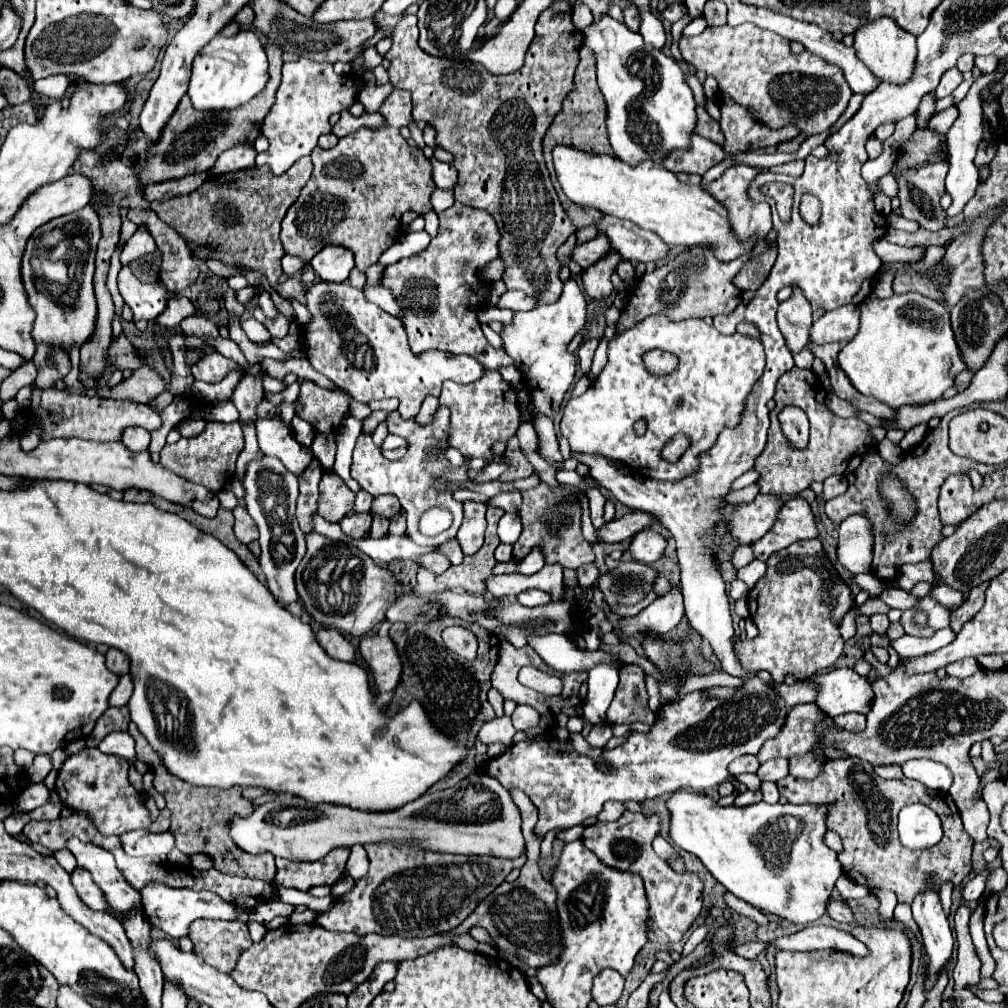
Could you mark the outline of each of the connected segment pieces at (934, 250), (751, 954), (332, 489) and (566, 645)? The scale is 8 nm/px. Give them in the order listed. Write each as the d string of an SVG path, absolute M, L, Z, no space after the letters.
M939 245L939 247L927 247L927 251L925 251L925 261L921 261L919 265L915 265L915 269L917 271L925 271L925 269L929 269L929 267L933 267L943 255L945 255L945 245Z
M755 941L736 945L733 951L743 958L755 959L762 952L762 950L765 950L767 947L768 944L765 945L763 942Z
M327 473L319 483L319 515L331 523L337 523L353 509L355 493L345 485L345 481L333 473Z
M545 635L545 637L529 637L529 645L541 655L541 659L559 673L573 671L589 671L597 663L613 663L621 667L617 659L603 651L583 651L573 645L565 635Z

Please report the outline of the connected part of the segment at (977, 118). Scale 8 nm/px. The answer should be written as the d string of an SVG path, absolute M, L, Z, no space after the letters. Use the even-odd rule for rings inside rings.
M1000 60L998 66L994 72L985 77L979 77L967 97L957 105L959 109L959 117L957 121L953 123L953 127L949 129L947 133L947 143L949 143L949 173L947 173L947 193L951 195L953 203L951 207L947 209L947 215L949 217L955 217L957 213L963 211L963 207L967 205L967 201L975 195L975 189L979 185L979 173L977 173L977 167L973 165L973 159L975 159L975 153L977 153L977 145L981 143L981 135L983 135L983 111L981 111L981 99L979 99L979 93L981 89L994 78L998 70L1003 66L1003 62Z

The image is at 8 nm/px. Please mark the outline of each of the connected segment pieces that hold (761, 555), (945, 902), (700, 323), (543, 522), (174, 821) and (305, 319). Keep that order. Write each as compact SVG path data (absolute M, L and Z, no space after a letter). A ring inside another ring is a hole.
M791 497L785 507L779 511L779 517L773 525L773 529L761 537L753 545L755 559L767 561L771 553L777 553L779 549L785 549L787 545L793 545L797 541L815 539L819 535L815 515L803 497Z
M945 883L941 886L940 889L940 897L941 897L941 903L943 905L943 909L946 913L946 915L949 915L950 908L952 905L952 891L954 889L954 886L951 883Z
M651 315L639 325L621 331L617 337L609 341L607 347L607 365L597 375L593 385L581 395L571 399L565 405L565 413L561 419L561 435L567 437L571 451L599 453L609 459L617 459L627 465L631 471L639 475L647 475L657 481L679 481L679 477L687 477L691 469L697 465L697 457L715 445L715 437L725 427L737 427L745 409L745 401L759 377L765 369L765 349L757 337L749 335L719 335L713 325L707 325L703 319L687 319L687 321L671 321L663 315ZM651 349L661 349L673 353L679 363L675 371L669 375L653 375L645 369L643 355ZM637 421L647 423L645 435L637 435L633 425ZM687 433L691 437L691 447L683 453L677 463L667 463L661 459L661 447L675 435Z
M539 483L537 487L523 491L523 505L519 509L519 517L523 521L523 531L517 543L513 545L513 557L517 561L525 559L525 555L539 547L545 555L545 563L559 563L569 569L579 569L585 563L593 561L591 545L581 535L581 503L577 499L575 485L559 485L549 487L547 483Z
M129 723L129 733L133 737L137 737L137 757L143 759L151 771L155 773L153 779L153 787L165 797L167 801L167 809L171 811L171 833L175 835L177 841L177 849L185 855L193 855L193 853L203 853L209 855L215 863L215 869L221 873L231 873L231 875L241 875L241 877L253 877L253 879L263 879L263 881L271 881L275 879L275 863L273 863L273 855L271 853L263 853L263 855L249 855L245 851L239 851L235 847L235 843L231 841L231 837L227 835L227 821L233 815L241 815L247 817L253 811L251 801L241 797L241 787L231 787L227 791L217 791L211 787L195 787L189 785L177 777L173 777L159 761L159 755L147 745L145 739L139 739L139 729L135 723Z
M289 299L291 301L291 305L293 305L293 309L295 309L295 313L297 313L297 321L305 327L305 325L309 325L311 323L311 319L313 319L313 315L309 313L309 309L305 307L305 305L301 305L299 301L295 301L295 299Z

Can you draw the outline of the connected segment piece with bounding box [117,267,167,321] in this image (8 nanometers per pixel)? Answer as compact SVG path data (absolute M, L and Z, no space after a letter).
M123 267L119 271L119 293L125 299L125 303L133 309L135 313L135 321L139 319L155 319L157 315L163 313L165 309L165 295L167 289L161 283L153 283L153 285L145 285L141 283L129 267Z

